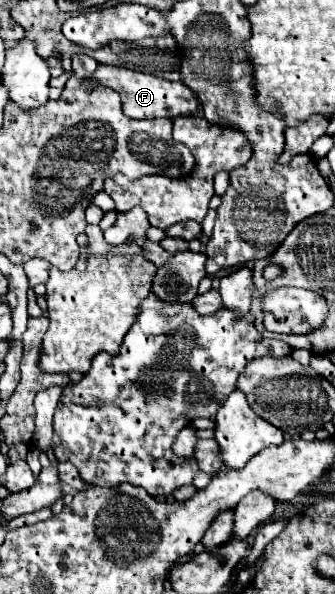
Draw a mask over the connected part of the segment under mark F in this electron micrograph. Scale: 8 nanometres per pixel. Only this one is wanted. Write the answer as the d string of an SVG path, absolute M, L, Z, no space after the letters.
M98 65L98 69L90 77L96 85L108 87L116 91L122 99L122 111L130 119L156 119L166 117L174 119L180 115L190 115L198 111L198 99L194 99L194 91L190 91L182 81L166 81L152 73L132 71L126 67L114 67L114 65Z

